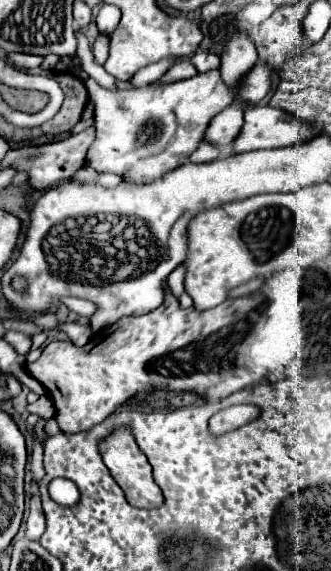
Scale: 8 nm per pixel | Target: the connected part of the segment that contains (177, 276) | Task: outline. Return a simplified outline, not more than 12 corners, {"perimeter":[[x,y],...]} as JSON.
{"perimeter":[[184,265],[174,269],[168,277],[174,295],[184,293]]}

